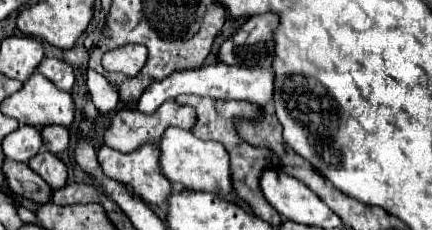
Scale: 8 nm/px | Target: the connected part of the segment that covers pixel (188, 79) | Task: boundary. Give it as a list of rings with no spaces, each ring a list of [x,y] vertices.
[[[214,63],[214,65],[202,65],[196,69],[182,69],[174,71],[166,79],[156,79],[152,81],[144,93],[138,99],[138,107],[144,113],[156,111],[164,101],[174,99],[178,95],[202,95],[202,97],[212,97],[212,99],[238,99],[238,101],[248,101],[254,105],[266,105],[272,99],[272,71],[270,69],[244,69],[244,67],[228,67],[224,63]]]

